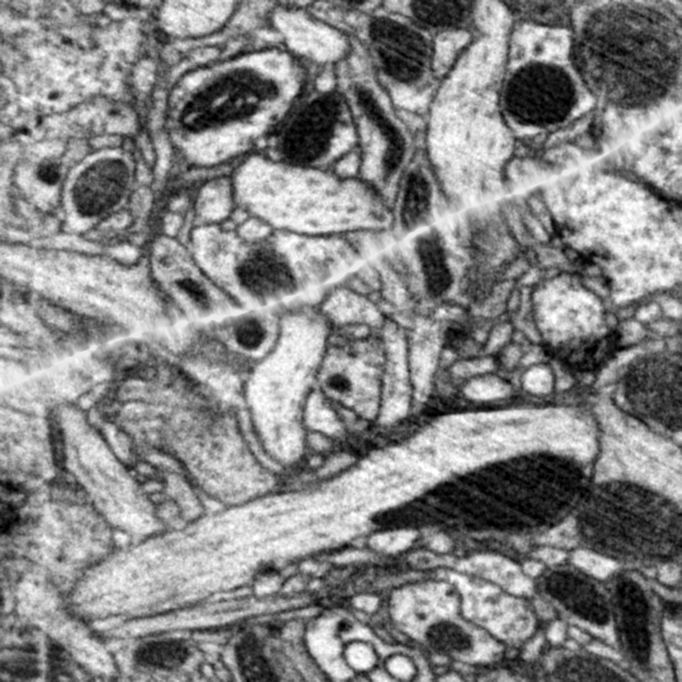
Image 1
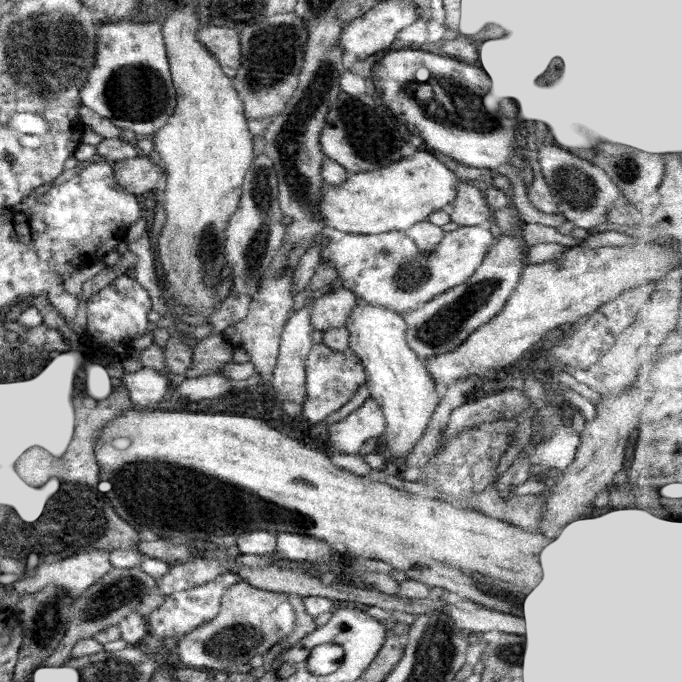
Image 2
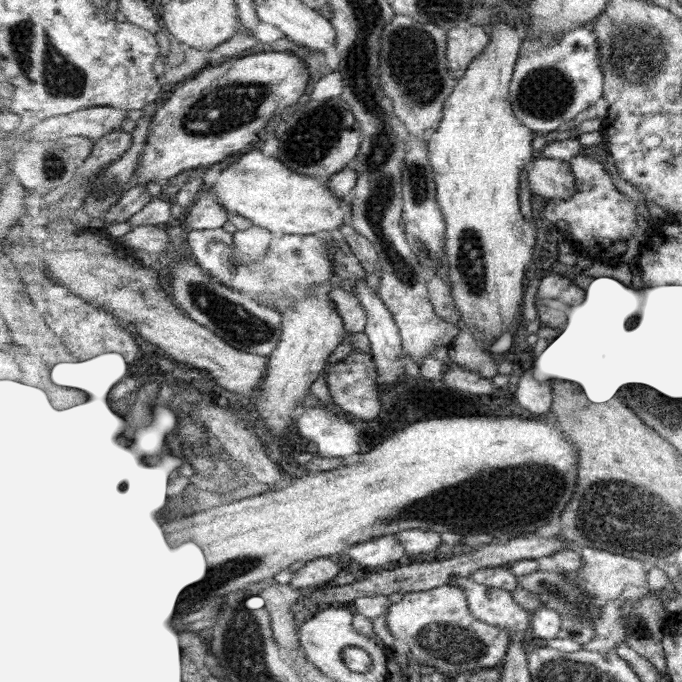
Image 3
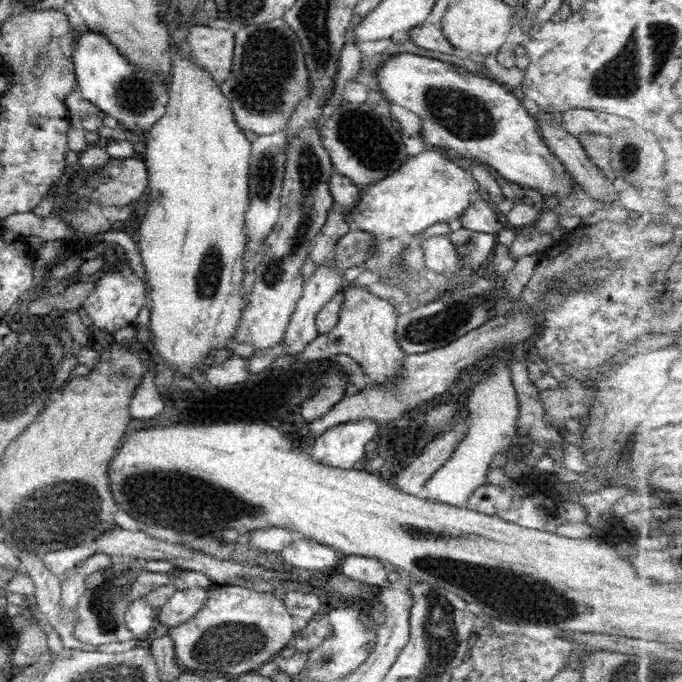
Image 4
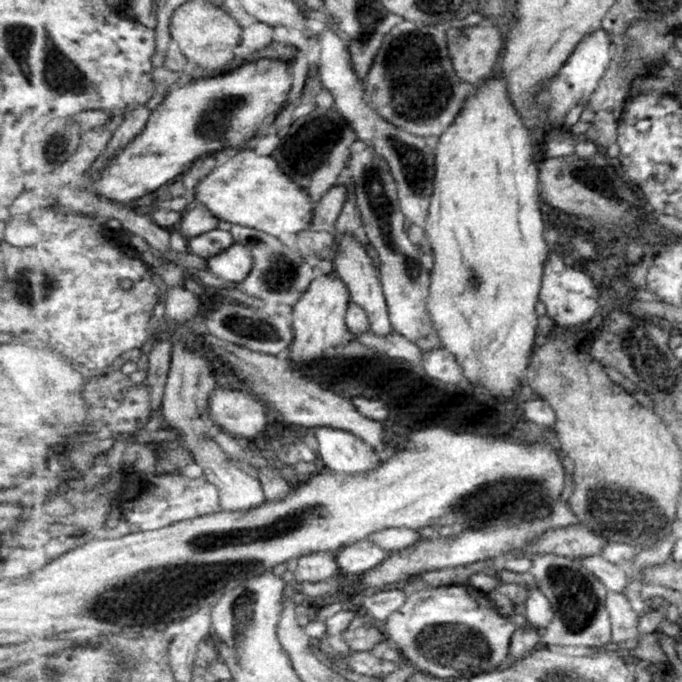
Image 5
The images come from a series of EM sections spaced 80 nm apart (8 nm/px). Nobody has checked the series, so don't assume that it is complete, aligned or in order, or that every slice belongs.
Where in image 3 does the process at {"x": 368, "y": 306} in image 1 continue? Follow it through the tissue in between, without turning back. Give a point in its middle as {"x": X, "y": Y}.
{"x": 356, "y": 320}

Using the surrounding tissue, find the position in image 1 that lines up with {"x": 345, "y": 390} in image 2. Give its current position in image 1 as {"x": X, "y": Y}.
{"x": 341, "y": 388}

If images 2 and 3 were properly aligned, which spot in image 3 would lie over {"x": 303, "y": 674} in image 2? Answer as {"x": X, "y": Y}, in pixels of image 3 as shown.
{"x": 378, "y": 674}

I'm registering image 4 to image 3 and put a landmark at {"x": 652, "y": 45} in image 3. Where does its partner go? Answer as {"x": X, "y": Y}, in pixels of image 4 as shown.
{"x": 29, "y": 45}

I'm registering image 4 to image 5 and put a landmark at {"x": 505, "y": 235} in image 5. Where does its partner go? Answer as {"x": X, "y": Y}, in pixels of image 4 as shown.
{"x": 176, "y": 235}

